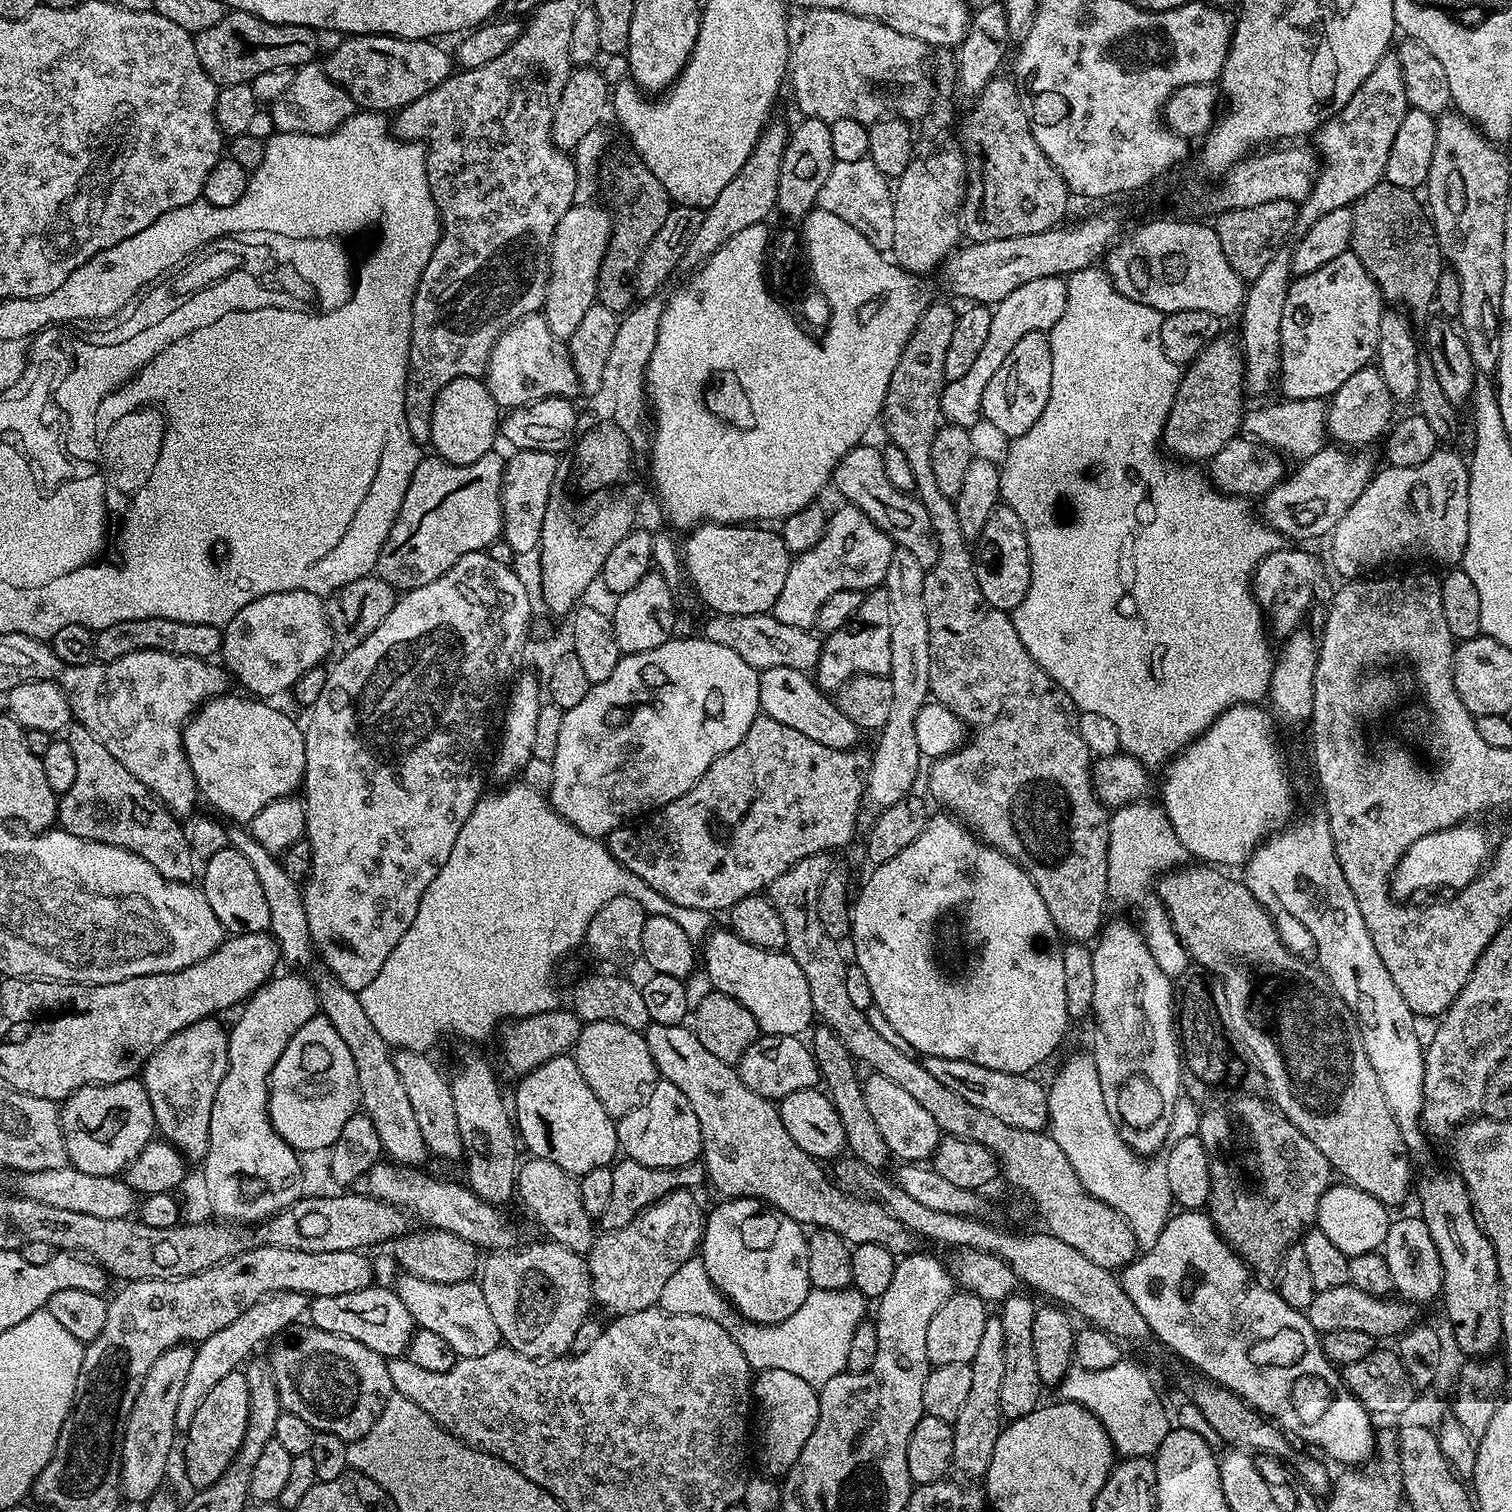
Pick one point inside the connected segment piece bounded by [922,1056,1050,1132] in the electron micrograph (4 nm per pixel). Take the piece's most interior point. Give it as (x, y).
(1015, 1098)

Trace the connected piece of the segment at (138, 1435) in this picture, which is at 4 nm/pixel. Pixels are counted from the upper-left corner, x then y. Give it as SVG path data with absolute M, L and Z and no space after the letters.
M191 1343L176 1344L166 1350L166 1354L160 1355L154 1361L154 1366L150 1366L146 1378L142 1378L142 1390L138 1390L138 1398L134 1398L134 1406L130 1410L126 1426L122 1429L120 1486L125 1501L147 1502L161 1491L165 1483L166 1456L178 1433L175 1426L178 1398L185 1388L195 1352L196 1349Z

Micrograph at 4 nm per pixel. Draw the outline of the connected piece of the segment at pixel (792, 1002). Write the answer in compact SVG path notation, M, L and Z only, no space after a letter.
M709 931L702 944L702 968L708 971L708 980L712 983L709 985L715 991L742 1002L742 1006L754 1014L757 1029L765 1036L807 1033L813 1027L814 1013L810 982L806 974L802 974L802 966L798 966L787 951L771 952L746 943L734 931L716 931Z

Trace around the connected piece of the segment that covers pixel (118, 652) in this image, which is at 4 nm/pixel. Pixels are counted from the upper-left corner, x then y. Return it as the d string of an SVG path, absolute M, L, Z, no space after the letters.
M134 618L130 622L114 622L114 626L106 626L96 632L96 660L109 664L118 658L126 658L126 654L142 650L212 658L219 653L221 635L221 629L215 624L174 622L170 618Z

